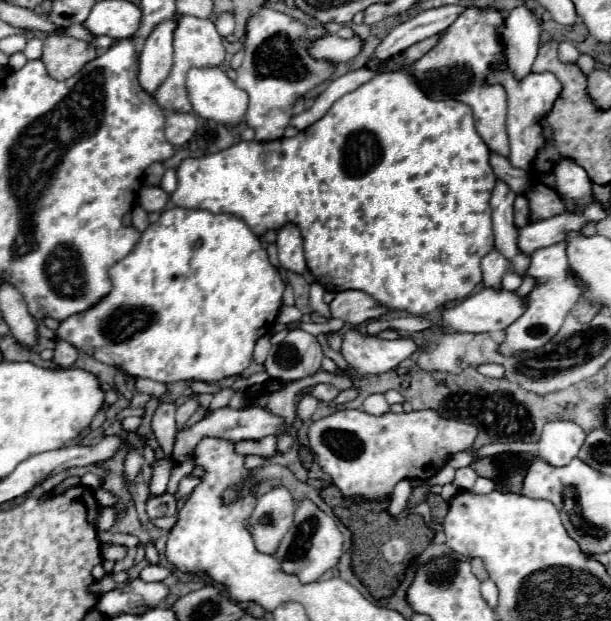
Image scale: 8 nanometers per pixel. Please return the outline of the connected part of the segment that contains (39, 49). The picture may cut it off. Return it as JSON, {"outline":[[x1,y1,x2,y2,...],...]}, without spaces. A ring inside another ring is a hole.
{"outline":[[29,38,23,54,27,56,27,60,37,60,37,58,41,58,41,54,43,54,43,40,39,40,39,38]]}

